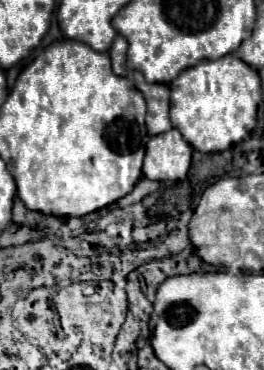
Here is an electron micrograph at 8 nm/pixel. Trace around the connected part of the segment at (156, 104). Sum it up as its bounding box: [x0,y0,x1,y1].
[134,71,172,135]

